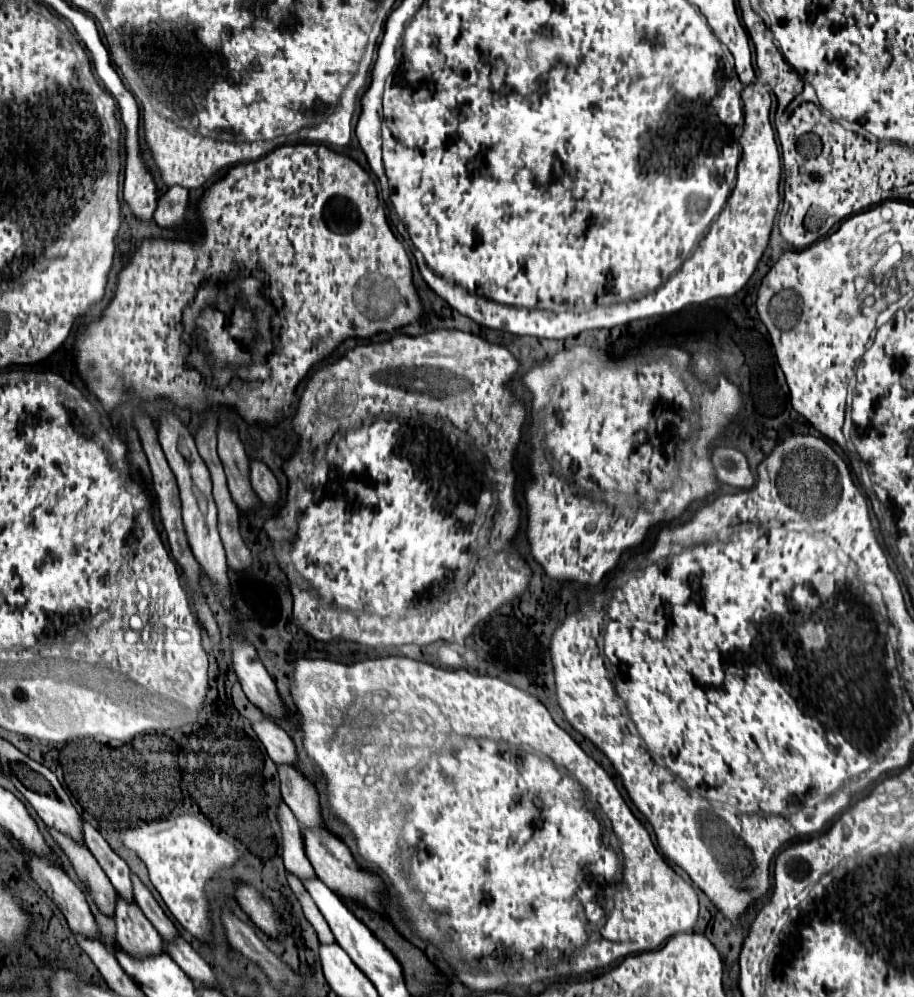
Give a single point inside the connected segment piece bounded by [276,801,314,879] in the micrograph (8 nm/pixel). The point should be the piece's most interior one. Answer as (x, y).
(292, 851)

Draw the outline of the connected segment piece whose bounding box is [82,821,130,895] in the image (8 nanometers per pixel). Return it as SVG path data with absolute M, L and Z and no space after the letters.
M82 821L82 835L84 843L90 849L90 853L96 857L102 871L108 875L110 883L116 887L116 891L122 891L124 895L130 895L130 869L124 859L120 859L112 847L106 843L106 839L96 831L90 823Z

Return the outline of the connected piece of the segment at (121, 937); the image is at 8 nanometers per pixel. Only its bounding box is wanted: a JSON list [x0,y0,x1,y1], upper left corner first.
[114,895,162,955]

